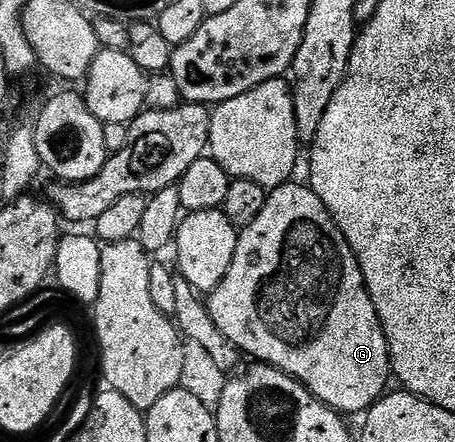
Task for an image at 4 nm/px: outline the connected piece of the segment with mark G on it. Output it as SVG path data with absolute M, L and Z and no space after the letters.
M287 182L279 186L279 188L273 189L267 195L264 210L260 210L256 222L252 222L252 226L239 231L238 245L236 246L236 254L232 258L232 266L228 270L228 274L224 274L220 286L216 286L208 296L208 307L212 322L219 328L220 333L224 334L242 354L247 357L248 355L255 356L253 358L255 361L271 364L273 368L278 368L281 372L295 376L317 400L324 402L335 412L339 414L359 412L359 414L362 414L369 410L377 400L382 399L387 391L386 383L392 380L390 347L386 341L384 330L380 326L376 306L366 289L364 274L360 270L358 259L354 257L354 252L348 246L344 234L340 234L336 222L330 217L330 211L324 206L324 202L320 202L318 195L305 183L294 183Z

